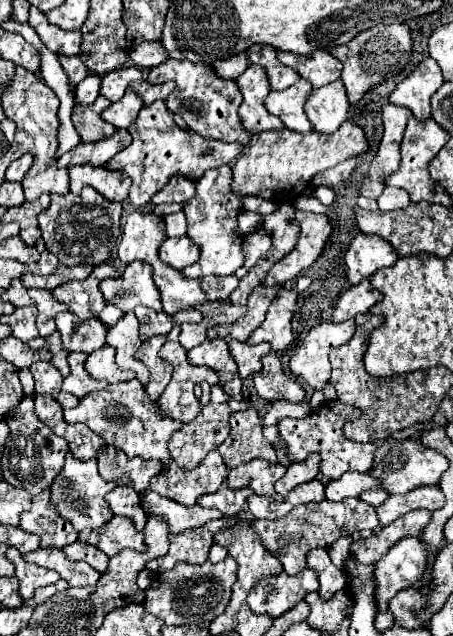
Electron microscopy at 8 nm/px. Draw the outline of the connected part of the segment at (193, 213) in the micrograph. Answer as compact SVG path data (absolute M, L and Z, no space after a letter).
M221 165L203 173L201 179L195 181L197 189L191 201L183 205L183 213L187 217L187 235L195 245L199 245L199 261L181 269L187 279L201 279L205 275L233 275L239 267L243 267L241 253L241 233L237 227L237 213L241 211L241 199L231 193L231 167Z

